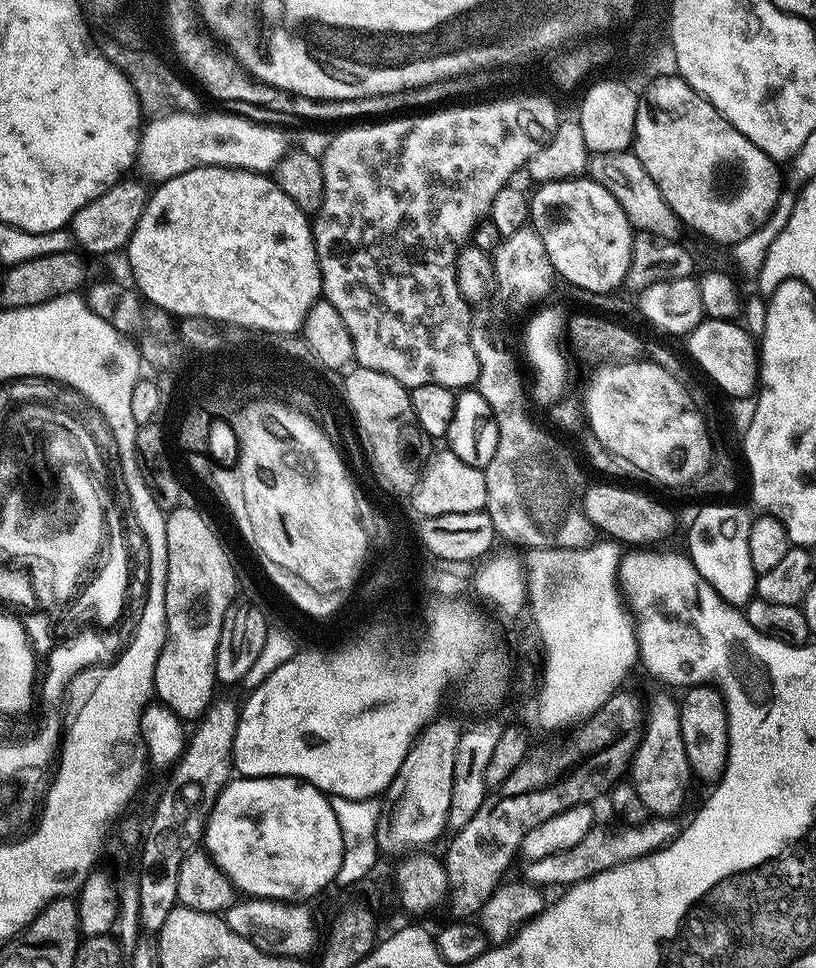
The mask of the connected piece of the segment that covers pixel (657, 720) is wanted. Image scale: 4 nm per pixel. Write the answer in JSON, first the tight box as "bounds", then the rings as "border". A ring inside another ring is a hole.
{"bounds":[630,696,692,818],"border":[[[656,696],[646,704],[643,735],[640,736],[636,753],[632,756],[630,783],[653,817],[672,818],[687,802],[688,780],[692,779],[692,768],[686,758],[686,746],[682,746],[679,703],[668,696]]]}

